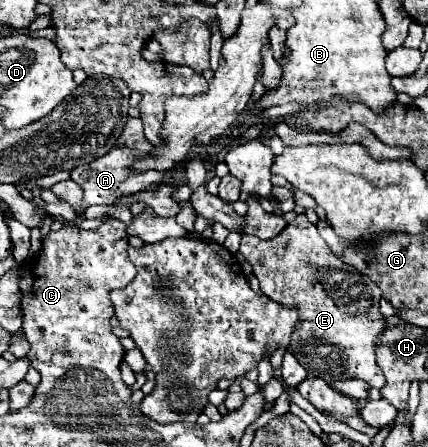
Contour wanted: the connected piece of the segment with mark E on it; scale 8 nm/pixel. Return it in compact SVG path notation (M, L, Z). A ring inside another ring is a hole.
M297 215L281 235L269 241L243 235L239 251L251 263L253 275L259 279L261 291L269 299L299 309L301 329L293 333L289 351L305 365L311 377L331 379L329 385L333 385L333 379L363 379L377 389L385 385L385 375L375 361L375 347L387 327L379 311L381 291L371 279L353 271L333 255L317 233L317 227L311 225L305 215ZM321 269L337 269L341 277L317 275ZM325 343L333 347L325 347Z

